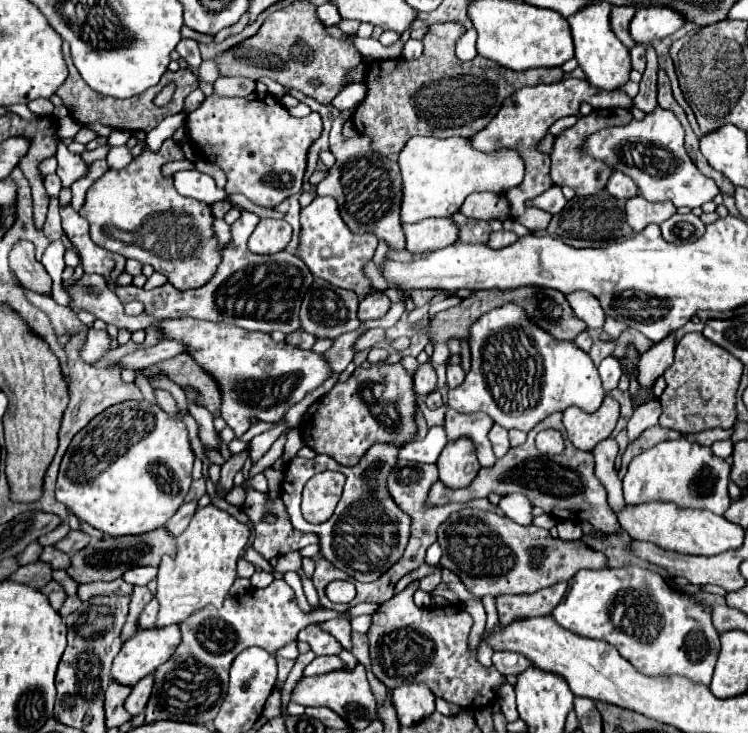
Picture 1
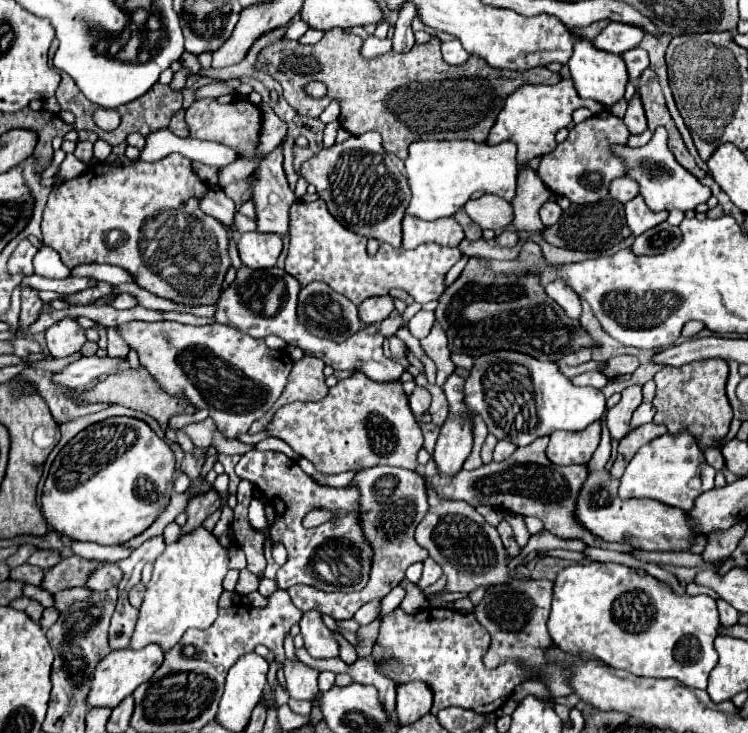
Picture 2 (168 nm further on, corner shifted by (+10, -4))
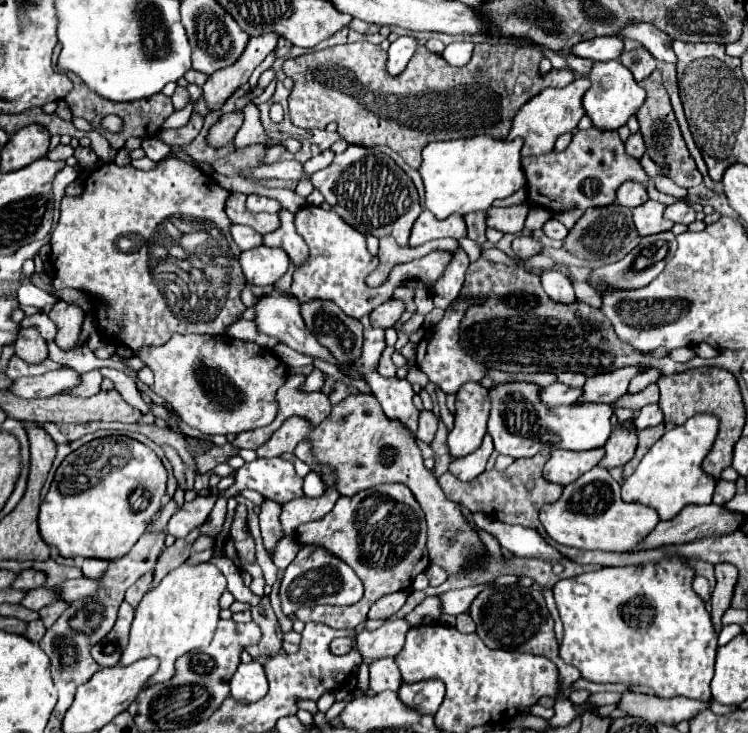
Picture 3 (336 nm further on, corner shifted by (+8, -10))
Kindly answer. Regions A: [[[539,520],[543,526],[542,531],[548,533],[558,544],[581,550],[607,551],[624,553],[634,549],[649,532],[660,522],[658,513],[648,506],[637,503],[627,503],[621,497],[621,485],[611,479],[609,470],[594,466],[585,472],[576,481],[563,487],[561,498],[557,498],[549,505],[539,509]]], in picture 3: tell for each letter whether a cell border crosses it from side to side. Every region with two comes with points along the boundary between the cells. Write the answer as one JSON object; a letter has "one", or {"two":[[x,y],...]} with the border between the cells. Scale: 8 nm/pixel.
{"A":"one"}

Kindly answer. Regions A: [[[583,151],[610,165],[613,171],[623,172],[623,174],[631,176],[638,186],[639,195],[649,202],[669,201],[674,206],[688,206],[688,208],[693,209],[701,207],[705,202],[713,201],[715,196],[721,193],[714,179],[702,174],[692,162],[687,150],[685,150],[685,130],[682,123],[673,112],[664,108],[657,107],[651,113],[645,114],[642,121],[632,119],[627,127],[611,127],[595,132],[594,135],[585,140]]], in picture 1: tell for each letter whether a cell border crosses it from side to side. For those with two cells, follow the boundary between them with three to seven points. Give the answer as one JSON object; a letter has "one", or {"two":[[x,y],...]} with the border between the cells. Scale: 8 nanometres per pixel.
{"A":"one"}

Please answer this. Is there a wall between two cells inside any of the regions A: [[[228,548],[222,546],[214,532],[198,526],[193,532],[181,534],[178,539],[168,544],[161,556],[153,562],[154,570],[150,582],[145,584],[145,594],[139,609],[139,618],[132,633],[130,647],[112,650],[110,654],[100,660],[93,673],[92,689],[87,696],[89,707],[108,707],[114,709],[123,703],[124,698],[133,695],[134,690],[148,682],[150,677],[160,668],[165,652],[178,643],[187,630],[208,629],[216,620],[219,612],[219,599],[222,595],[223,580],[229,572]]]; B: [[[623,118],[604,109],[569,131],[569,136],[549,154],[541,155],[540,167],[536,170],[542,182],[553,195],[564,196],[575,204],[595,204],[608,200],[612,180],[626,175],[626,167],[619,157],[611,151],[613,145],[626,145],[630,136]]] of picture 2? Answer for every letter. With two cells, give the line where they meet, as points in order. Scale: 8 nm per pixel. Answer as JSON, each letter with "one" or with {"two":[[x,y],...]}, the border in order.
{"A":{"two":[[128,647],[135,649],[154,642],[164,652]]},"B":"one"}

